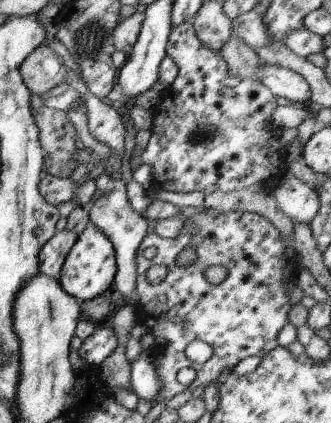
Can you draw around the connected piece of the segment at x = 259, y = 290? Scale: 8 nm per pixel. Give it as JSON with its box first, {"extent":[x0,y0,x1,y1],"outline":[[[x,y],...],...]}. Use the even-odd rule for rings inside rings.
{"extent":[134,209,297,403],"outline":[[[207,209],[204,213],[195,214],[182,220],[182,226],[179,228],[175,238],[161,238],[154,232],[146,232],[143,240],[139,242],[135,250],[135,285],[137,293],[137,303],[134,304],[137,321],[141,325],[147,326],[148,332],[154,339],[163,339],[165,343],[156,349],[153,358],[155,358],[155,374],[161,382],[161,387],[152,403],[169,400],[175,394],[188,390],[192,392],[198,386],[207,387],[210,383],[223,374],[223,370],[232,372],[233,367],[249,356],[261,358],[277,347],[275,340],[279,330],[288,322],[287,314],[291,304],[287,298],[287,284],[293,283],[297,274],[297,265],[295,257],[287,262],[283,259],[285,242],[282,240],[279,231],[264,217],[256,213],[247,211],[221,212]],[[187,247],[194,248],[195,260],[186,266],[177,265],[177,255]],[[151,250],[153,258],[145,258],[143,252]],[[163,265],[166,268],[165,278],[159,283],[153,283],[145,280],[145,270],[149,267]],[[220,265],[226,270],[223,280],[217,284],[210,284],[205,281],[204,270],[211,266]],[[191,340],[201,340],[211,347],[211,357],[198,364],[190,362],[183,353],[185,346]],[[181,368],[193,368],[195,378],[188,386],[181,385],[176,379],[175,374]]]}

